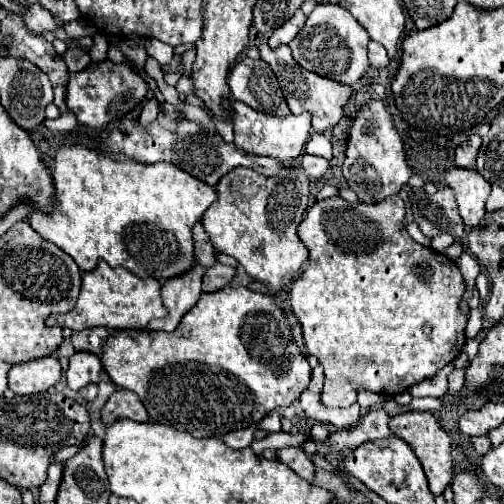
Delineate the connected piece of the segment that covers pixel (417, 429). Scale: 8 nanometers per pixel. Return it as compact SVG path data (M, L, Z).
M404 412L404 414L392 416L390 422L388 422L388 426L390 426L392 434L398 436L398 438L402 438L404 442L408 442L410 448L414 450L414 454L418 456L418 460L420 460L420 464L422 464L422 468L426 472L426 478L428 478L432 494L442 494L444 488L450 484L452 472L454 472L452 440L442 430L442 426L434 418L434 414L432 412Z

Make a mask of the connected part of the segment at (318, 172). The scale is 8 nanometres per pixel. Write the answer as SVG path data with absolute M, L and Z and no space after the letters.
M302 156L302 170L310 176L310 178L320 178L328 168L328 160L318 158L318 156Z

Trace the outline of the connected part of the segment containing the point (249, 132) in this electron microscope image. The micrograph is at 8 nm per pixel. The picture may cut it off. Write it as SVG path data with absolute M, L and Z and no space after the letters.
M234 102L234 112L236 112L234 144L240 150L244 150L246 154L272 156L280 162L290 162L290 160L296 160L302 154L302 148L306 146L306 142L310 138L312 116L308 112L298 114L298 116L290 114L286 118L278 118L278 116L268 116L264 112L256 112L242 102Z

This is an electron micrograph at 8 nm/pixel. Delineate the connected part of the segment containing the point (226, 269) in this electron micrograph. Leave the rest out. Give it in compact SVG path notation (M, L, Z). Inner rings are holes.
M214 264L206 270L204 278L202 278L202 292L216 292L224 286L230 284L234 276L234 268L232 266L226 266L226 264Z

